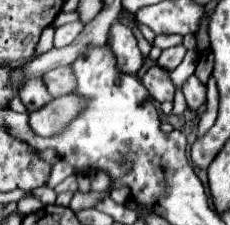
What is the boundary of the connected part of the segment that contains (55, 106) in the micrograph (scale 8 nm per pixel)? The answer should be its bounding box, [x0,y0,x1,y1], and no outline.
[28,94,78,136]

